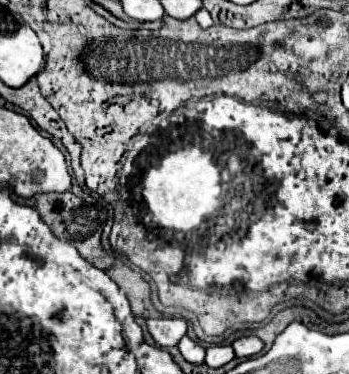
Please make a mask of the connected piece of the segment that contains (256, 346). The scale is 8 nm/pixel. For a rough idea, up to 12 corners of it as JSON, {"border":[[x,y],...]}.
{"border":[[255,334],[233,342],[237,358],[259,354],[263,342]]}

